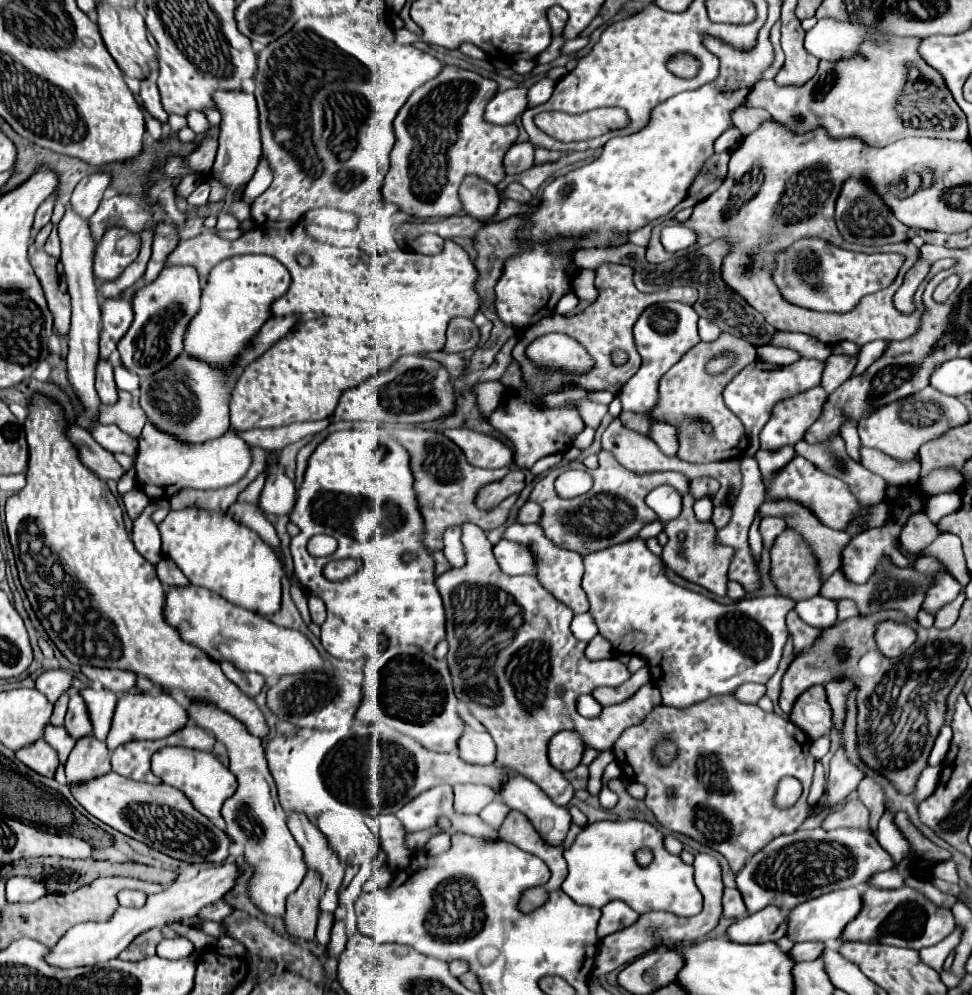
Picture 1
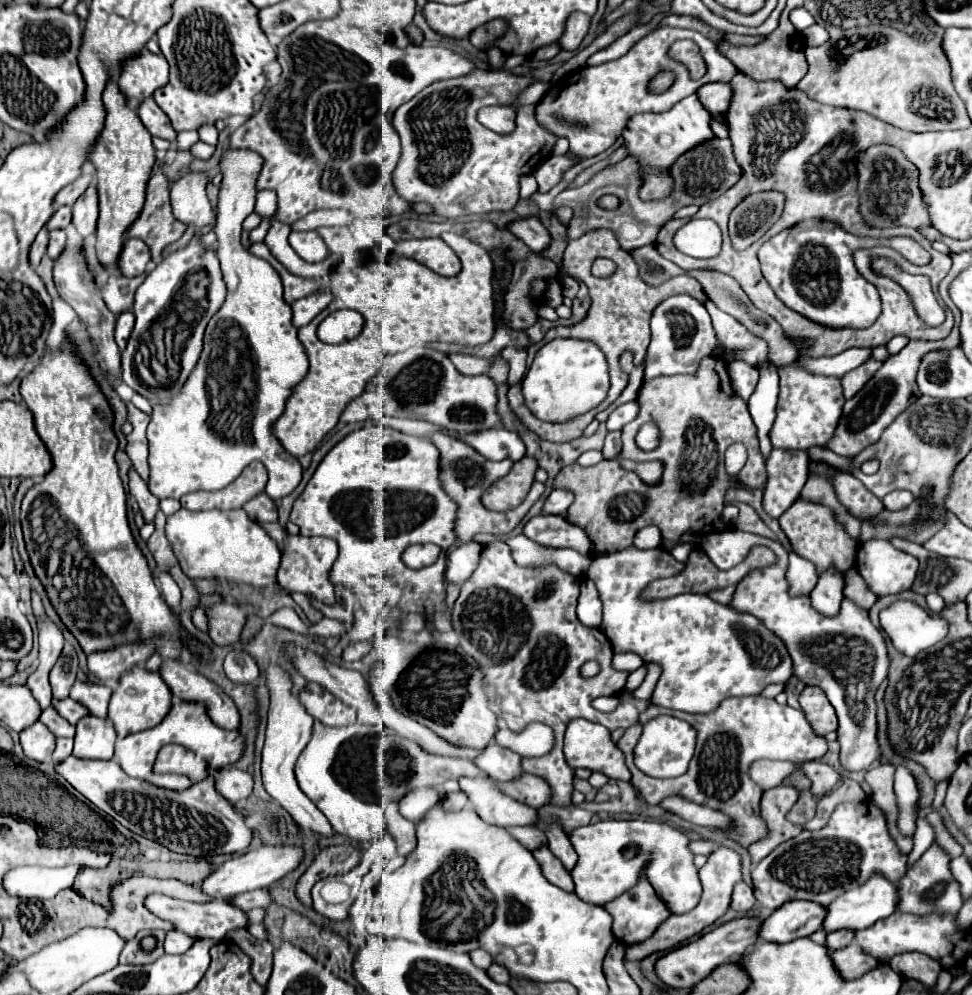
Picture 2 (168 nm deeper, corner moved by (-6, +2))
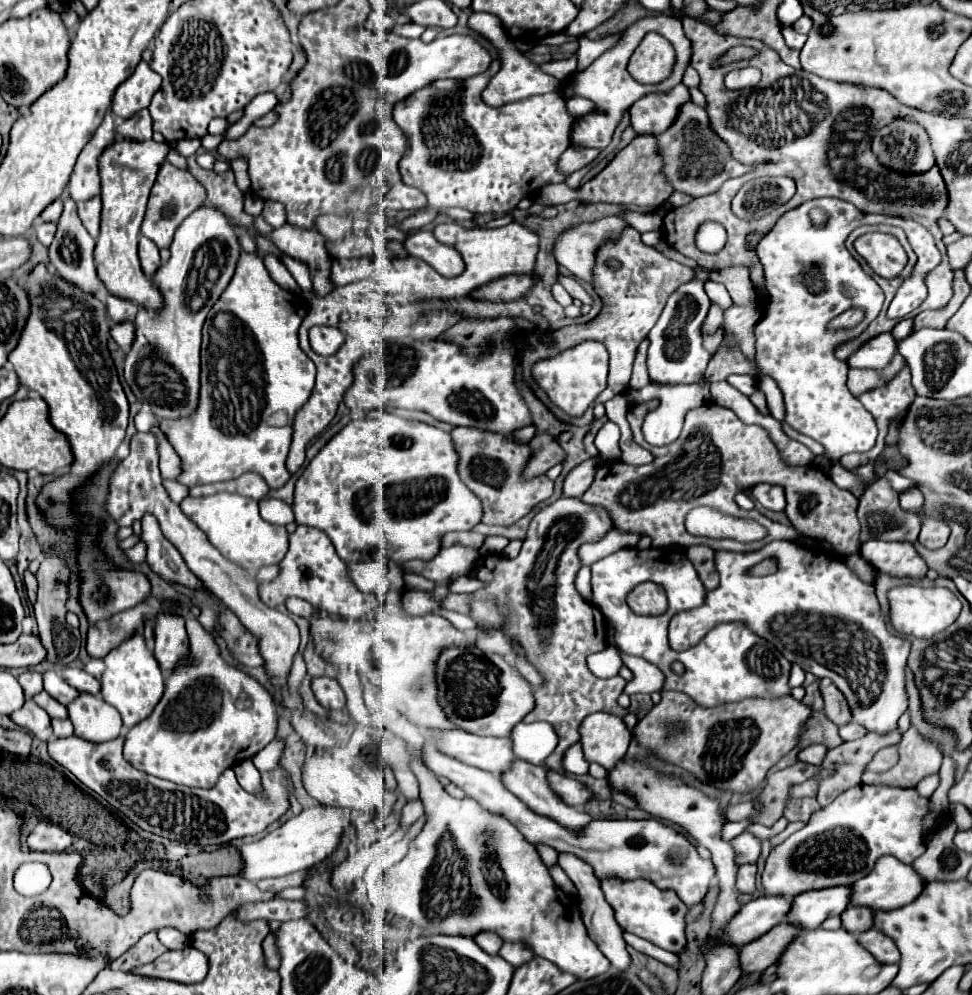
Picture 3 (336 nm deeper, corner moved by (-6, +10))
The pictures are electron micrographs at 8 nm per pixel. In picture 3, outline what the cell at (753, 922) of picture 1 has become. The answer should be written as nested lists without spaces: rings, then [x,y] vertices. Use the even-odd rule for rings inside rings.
[[[824,888],[802,892],[792,898],[786,920],[800,930],[814,930],[826,918],[840,916],[850,904],[850,888]]]

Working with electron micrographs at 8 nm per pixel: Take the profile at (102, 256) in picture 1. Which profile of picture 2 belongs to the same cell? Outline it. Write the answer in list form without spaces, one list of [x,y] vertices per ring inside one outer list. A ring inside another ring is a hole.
[[[130,238],[126,240],[122,254],[120,254],[120,262],[118,262],[120,274],[128,278],[140,276],[146,272],[146,266],[150,260],[152,258],[150,258],[150,250],[146,248],[146,244],[138,238]]]

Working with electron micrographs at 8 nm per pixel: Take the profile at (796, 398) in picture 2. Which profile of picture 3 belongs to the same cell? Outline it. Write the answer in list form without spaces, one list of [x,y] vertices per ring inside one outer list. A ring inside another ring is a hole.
[[[816,198],[816,200],[808,200],[806,204],[798,206],[796,210],[786,212],[776,226],[770,230],[768,236],[764,236],[764,240],[758,244],[758,256],[762,260],[764,266],[764,274],[766,274],[766,306],[764,306],[764,316],[758,320],[756,324],[756,366],[752,366],[740,352],[740,344],[736,336],[728,336],[726,342],[720,344],[720,348],[716,350],[716,354],[710,358],[704,378],[708,382],[718,382],[718,380],[726,380],[728,374],[756,374],[758,370],[772,376],[778,384],[778,388],[784,394],[784,402],[786,402],[786,422],[788,426],[792,426],[794,430],[798,430],[800,434],[806,434],[814,440],[818,440],[824,448],[826,448],[826,456],[828,460],[836,462],[840,460],[844,454],[848,452],[866,452],[874,446],[876,442],[876,424],[874,418],[870,416],[870,412],[866,412],[862,408],[862,404],[848,392],[846,388],[846,372],[848,372],[848,364],[842,360],[834,358],[834,348],[838,344],[842,344],[842,340],[850,340],[854,336],[858,336],[880,312],[882,308],[882,288],[860,268],[860,264],[854,260],[854,256],[848,252],[848,248],[844,246],[848,234],[862,226],[862,224],[892,224],[892,226],[900,226],[904,230],[908,230],[908,242],[912,246],[912,250],[916,252],[917,263],[913,269],[910,278],[906,278],[902,282],[902,286],[898,288],[894,300],[890,302],[890,318],[904,318],[910,312],[914,312],[927,297],[928,290],[925,285],[925,277],[932,268],[936,268],[940,264],[940,252],[934,244],[932,234],[920,226],[914,220],[904,220],[904,218],[892,218],[892,216],[874,216],[874,214],[862,214],[858,208],[854,208],[850,202],[842,202],[838,198]],[[812,208],[828,208],[828,222],[824,226],[814,226],[810,220],[810,210]],[[850,308],[858,308],[864,310],[864,320],[848,330],[830,330],[828,324],[842,312],[850,310]]]

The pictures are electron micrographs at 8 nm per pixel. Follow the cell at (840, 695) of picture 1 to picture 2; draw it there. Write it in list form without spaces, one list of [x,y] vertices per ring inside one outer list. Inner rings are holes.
[[[730,528],[724,534],[706,534],[700,540],[700,548],[720,570],[730,570],[738,566],[754,546],[768,546],[776,556],[778,564],[764,570],[756,570],[746,576],[732,596],[728,606],[742,614],[754,614],[762,624],[774,632],[784,644],[794,664],[794,674],[804,682],[818,686],[826,692],[830,704],[838,714],[838,742],[840,742],[840,762],[846,770],[866,770],[872,762],[880,758],[878,744],[878,720],[876,720],[876,690],[886,680],[890,668],[890,656],[884,636],[872,624],[868,610],[860,608],[856,602],[844,596],[840,612],[836,616],[822,616],[810,604],[810,596],[790,596],[786,582],[788,552],[774,540],[748,534]]]

